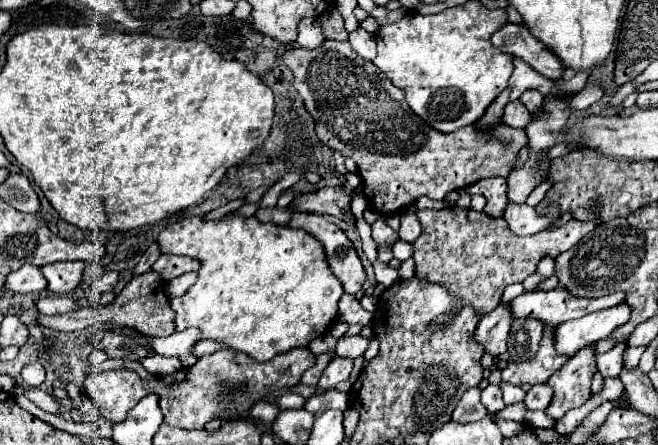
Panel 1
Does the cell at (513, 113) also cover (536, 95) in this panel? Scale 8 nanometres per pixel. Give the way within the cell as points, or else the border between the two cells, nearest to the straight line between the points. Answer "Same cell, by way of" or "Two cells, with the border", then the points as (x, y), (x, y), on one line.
Two cells, with the border (520, 99), (525, 104), (527, 111), (530, 111), (531, 113)

